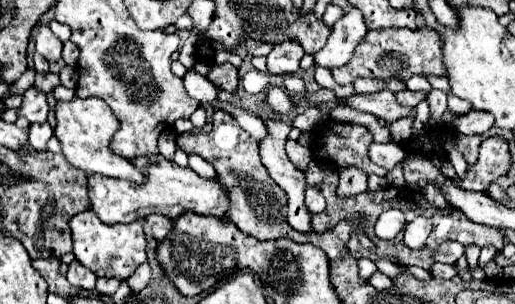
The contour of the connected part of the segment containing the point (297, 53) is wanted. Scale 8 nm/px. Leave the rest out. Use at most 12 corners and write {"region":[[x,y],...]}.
{"region":[[281,42],[267,56],[269,74],[295,74],[303,46]]}

